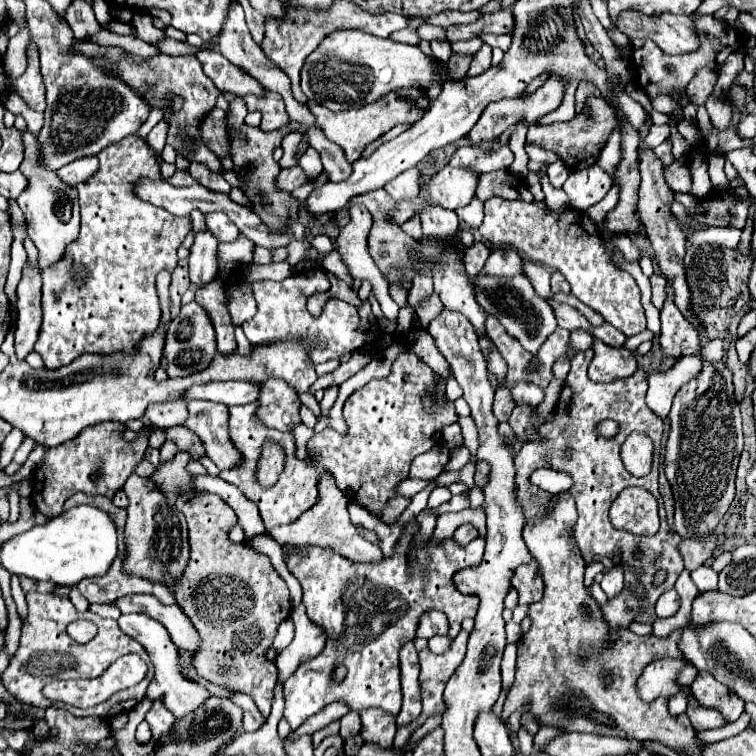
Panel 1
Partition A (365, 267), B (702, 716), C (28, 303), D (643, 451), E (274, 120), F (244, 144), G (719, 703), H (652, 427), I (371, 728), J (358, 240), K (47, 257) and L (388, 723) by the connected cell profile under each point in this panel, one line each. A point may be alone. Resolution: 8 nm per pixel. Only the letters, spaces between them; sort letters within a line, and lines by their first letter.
A J
B
C
D
E
F
G
H
I L
K

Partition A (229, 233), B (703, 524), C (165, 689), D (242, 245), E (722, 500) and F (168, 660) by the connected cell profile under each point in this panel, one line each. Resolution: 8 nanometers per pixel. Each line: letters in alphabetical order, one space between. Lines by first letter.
A
B E
C F
D

